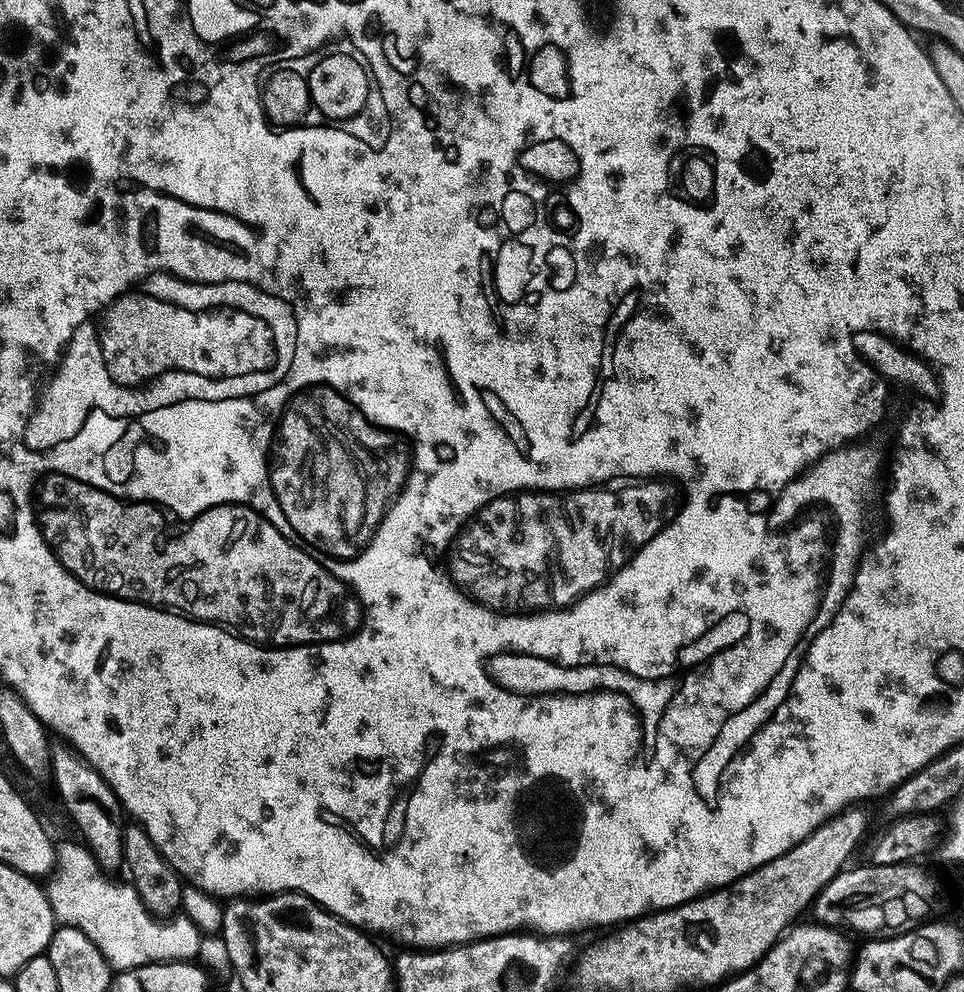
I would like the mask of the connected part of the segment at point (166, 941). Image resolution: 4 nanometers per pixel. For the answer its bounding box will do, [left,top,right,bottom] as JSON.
[46,843,202,970]

